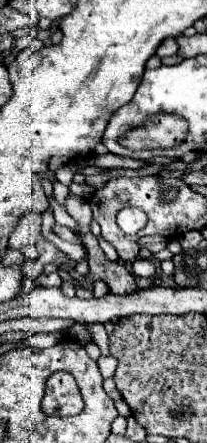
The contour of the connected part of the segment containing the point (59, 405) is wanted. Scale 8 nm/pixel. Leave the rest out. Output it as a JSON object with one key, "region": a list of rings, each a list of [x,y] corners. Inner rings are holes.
{"region":[[[55,372],[47,380],[47,388],[41,402],[41,408],[47,415],[73,416],[84,408],[75,378],[69,372]],[[69,402],[69,406],[67,406]]]}

